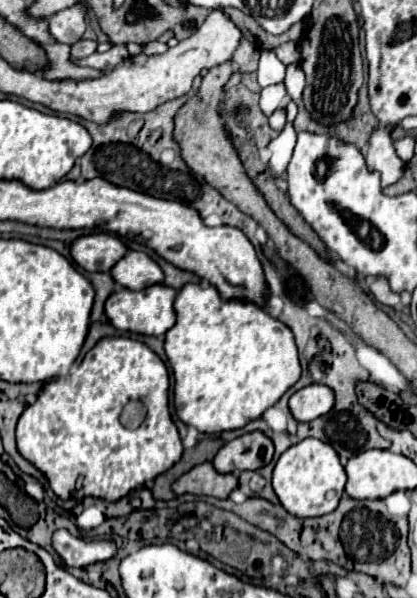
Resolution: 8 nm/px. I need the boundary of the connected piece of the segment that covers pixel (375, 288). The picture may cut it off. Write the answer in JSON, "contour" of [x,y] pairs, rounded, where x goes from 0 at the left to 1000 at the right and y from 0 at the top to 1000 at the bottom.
{"contour":[[[894,465],[894,468],[885,472],[885,488],[899,495],[904,505],[914,505],[914,508],[923,508],[923,512],[957,515],[957,508],[962,508],[957,495],[942,492],[942,488],[933,485],[933,478],[923,478],[923,472],[914,472],[914,465]]]}

